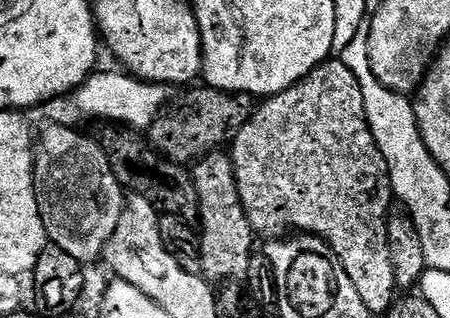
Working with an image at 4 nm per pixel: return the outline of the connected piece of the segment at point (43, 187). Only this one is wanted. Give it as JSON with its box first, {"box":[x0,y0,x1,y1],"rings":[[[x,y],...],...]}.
{"box":[35,123,129,263],"rings":[[[52,123],[43,134],[37,137],[35,154],[35,191],[39,194],[39,210],[47,240],[61,247],[61,251],[73,255],[73,259],[90,263],[104,256],[109,239],[117,231],[129,200],[123,185],[117,179],[102,144],[98,140],[90,141],[78,128]]]}

